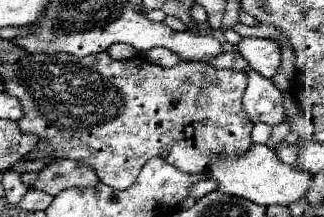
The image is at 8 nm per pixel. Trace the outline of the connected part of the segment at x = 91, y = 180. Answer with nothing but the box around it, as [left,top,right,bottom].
[37,161,99,195]

